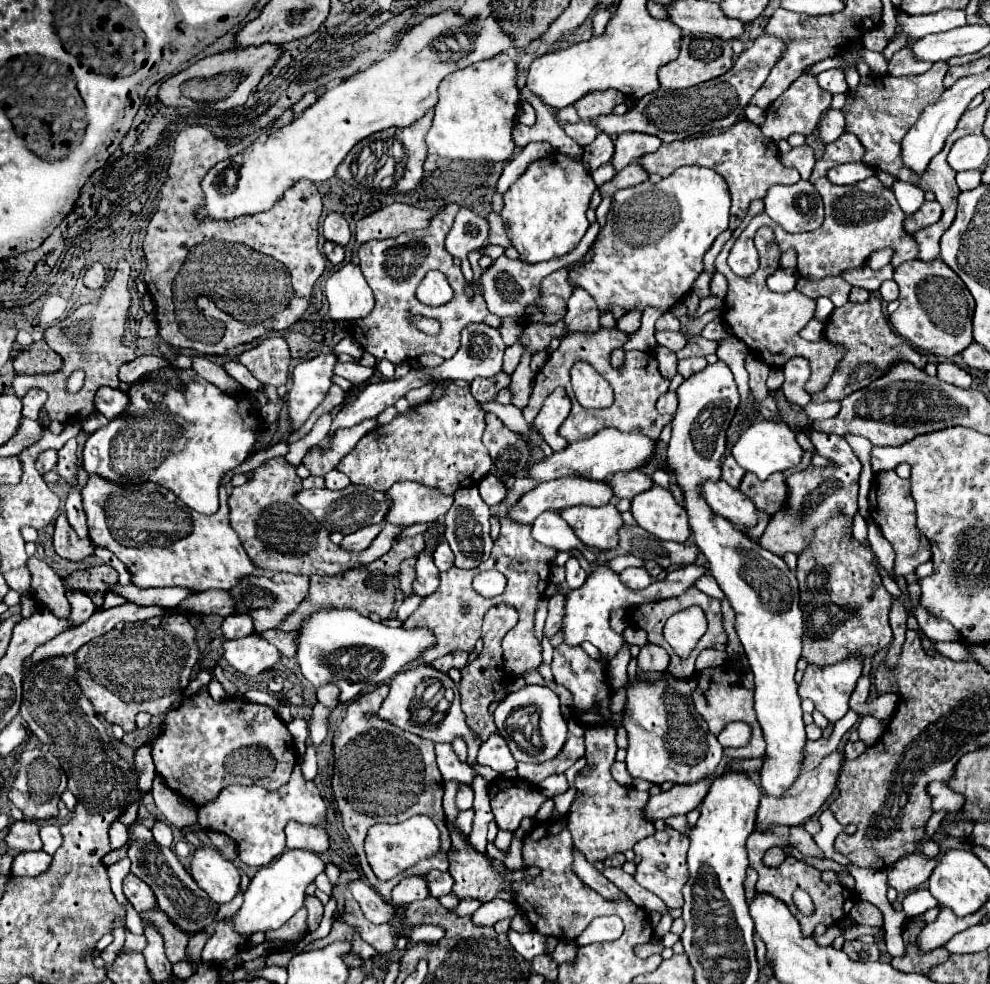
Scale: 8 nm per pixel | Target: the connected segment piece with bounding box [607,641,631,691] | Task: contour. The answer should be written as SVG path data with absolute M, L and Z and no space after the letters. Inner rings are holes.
M623 641L623 647L617 651L617 655L613 657L613 661L609 663L609 677L607 677L608 684L613 691L619 689L619 685L627 682L627 666L631 661L631 653L629 653L629 643Z

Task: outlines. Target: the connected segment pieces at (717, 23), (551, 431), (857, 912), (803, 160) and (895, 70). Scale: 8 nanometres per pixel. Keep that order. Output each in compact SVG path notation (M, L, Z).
M681 1L673 7L667 7L671 21L681 27L685 33L711 33L719 39L731 41L743 35L745 25L739 19L727 17L719 3L711 1Z
M569 403L569 407L561 407L561 413L539 413L537 419L535 419L537 429L541 431L541 435L545 437L545 441L549 443L549 447L551 447L553 451L565 449L565 447L569 445L565 439L561 439L561 437L557 435L557 429L559 429L559 425L565 421L569 409L571 409L571 403Z
M857 901L849 913L849 917L859 923L859 925L875 925L875 927L881 927L883 925L883 915L881 911L867 903L867 901Z
M801 145L791 149L787 155L781 155L781 163L785 167L797 169L801 179L808 180L815 165L815 155L809 145Z
M909 45L901 47L889 61L889 74L900 77L910 74L921 74L931 68L933 63L918 60L911 54Z

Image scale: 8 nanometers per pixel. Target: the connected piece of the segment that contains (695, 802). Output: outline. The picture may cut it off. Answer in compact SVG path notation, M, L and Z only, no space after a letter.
M713 773L701 781L687 783L687 785L675 785L671 791L651 795L647 803L647 817L651 821L655 819L667 819L671 815L685 815L701 805L705 799L711 783L719 777L719 773Z

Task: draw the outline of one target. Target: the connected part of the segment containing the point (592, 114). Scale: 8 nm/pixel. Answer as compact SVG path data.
M609 89L609 91L585 95L585 99L579 99L573 107L577 109L583 121L593 121L599 115L609 115L619 103L625 103L625 95L621 95L621 91L617 89Z

